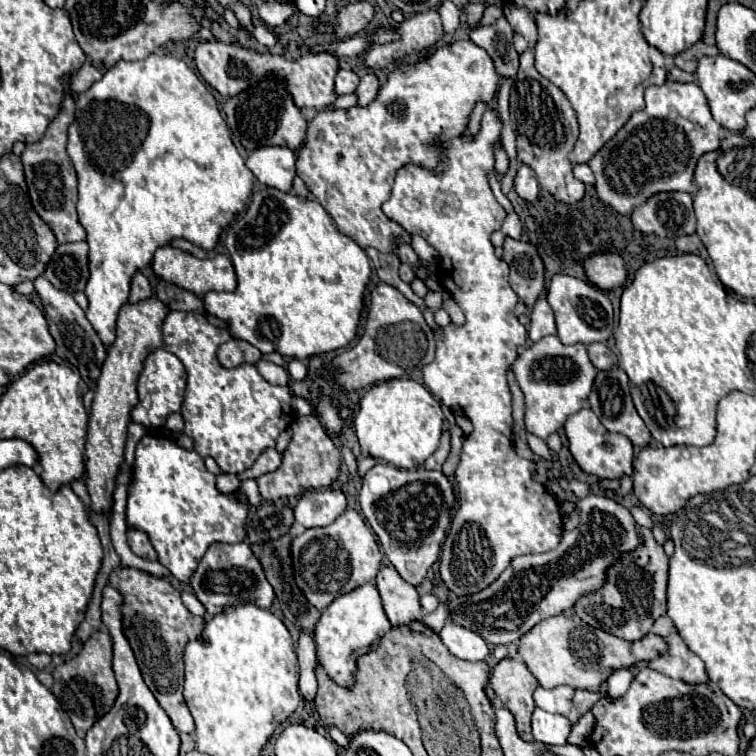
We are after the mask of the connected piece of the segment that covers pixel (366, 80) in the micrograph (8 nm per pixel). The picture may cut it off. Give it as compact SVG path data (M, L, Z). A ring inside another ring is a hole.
M367 72L355 90L357 106L367 106L377 96L377 92L379 92L379 80L373 72Z

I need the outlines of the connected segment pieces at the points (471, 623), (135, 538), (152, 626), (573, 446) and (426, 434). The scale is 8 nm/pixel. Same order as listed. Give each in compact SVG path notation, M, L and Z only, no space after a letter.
M591 494L583 500L579 500L577 510L581 514L581 524L571 532L565 532L557 548L543 552L543 554L527 554L527 556L515 558L511 562L511 566L483 592L463 596L463 598L451 596L447 602L451 620L455 624L479 634L489 644L513 644L525 632L529 632L537 622L551 618L551 616L557 616L567 608L573 608L579 596L601 588L605 584L607 568L611 564L615 564L621 554L631 552L637 546L641 546L641 536L637 532L637 524L633 520L631 512L625 506L621 506L619 502L615 502L613 498Z
M129 530L129 532L127 532L127 542L129 542L131 550L133 550L137 556L141 556L141 558L145 558L145 560L157 558L157 554L155 554L155 550L153 550L147 534L143 534L143 532L139 532L139 530Z
M115 568L109 584L123 594L123 632L135 652L143 680L171 718L175 730L193 734L195 722L183 700L183 648L189 638L197 638L203 630L203 618L191 614L169 580L151 576L135 568Z
M581 408L579 412L575 412L575 416L569 416L567 424L565 424L565 432L569 438L569 450L571 450L573 458L587 474L595 474L595 476L607 478L607 480L615 480L623 474L627 474L627 476L633 474L631 440L625 438L623 434L613 434L607 428L603 428L599 418L589 408Z
M399 378L375 384L363 392L355 416L355 430L363 454L385 460L397 468L411 470L421 466L437 450L443 432L443 418L441 404L429 394L429 390L425 390L423 384Z

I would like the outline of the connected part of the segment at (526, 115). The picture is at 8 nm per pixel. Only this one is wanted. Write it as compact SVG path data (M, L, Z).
M505 4L503 14L509 20L511 28L529 42L529 48L519 58L521 66L513 80L511 98L509 98L511 128L515 130L515 136L517 136L517 156L523 164L535 170L539 186L547 190L555 200L565 202L565 204L575 204L585 194L585 186L581 180L573 176L573 166L569 162L569 152L573 150L577 136L579 136L579 124L577 124L575 112L571 104L567 102L565 94L553 82L543 78L533 66L535 62L533 46L537 42L537 28L527 8L517 6L517 4Z

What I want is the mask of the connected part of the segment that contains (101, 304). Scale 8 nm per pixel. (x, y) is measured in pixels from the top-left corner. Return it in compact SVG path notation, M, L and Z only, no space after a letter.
M151 54L139 62L119 62L113 68L109 68L103 74L103 78L99 82L95 82L87 92L79 94L75 120L69 126L67 152L69 152L69 158L77 170L77 176L79 176L77 212L79 212L81 226L87 230L87 244L89 244L89 272L91 272L91 276L89 276L89 282L85 286L85 296L89 300L87 320L95 328L99 340L103 340L105 348L109 348L115 340L115 320L117 320L119 308L129 298L129 284L131 284L133 274L139 268L149 266L155 250L159 246L169 244L173 238L185 238L203 250L213 250L217 240L219 240L221 230L231 222L237 212L241 212L249 204L251 190L253 190L253 172L245 166L245 160L239 156L235 144L231 142L229 128L227 128L225 120L221 118L221 112L217 108L217 100L207 90L207 86L199 80L199 76L183 60L179 60L175 56L163 56L163 54Z

